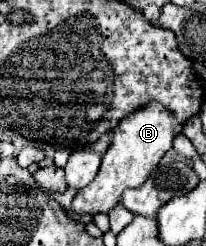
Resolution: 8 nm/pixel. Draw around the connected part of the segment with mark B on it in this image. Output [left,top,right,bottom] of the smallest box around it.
[71,103,183,217]

